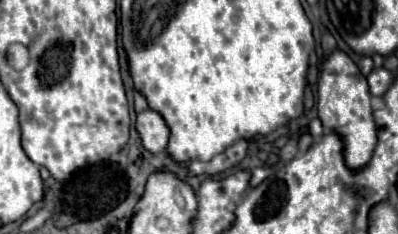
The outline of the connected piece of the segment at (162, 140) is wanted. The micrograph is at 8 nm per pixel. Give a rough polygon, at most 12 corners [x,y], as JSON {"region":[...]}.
{"region":[[140,111],[136,129],[148,151],[160,153],[170,127],[158,111]]}

